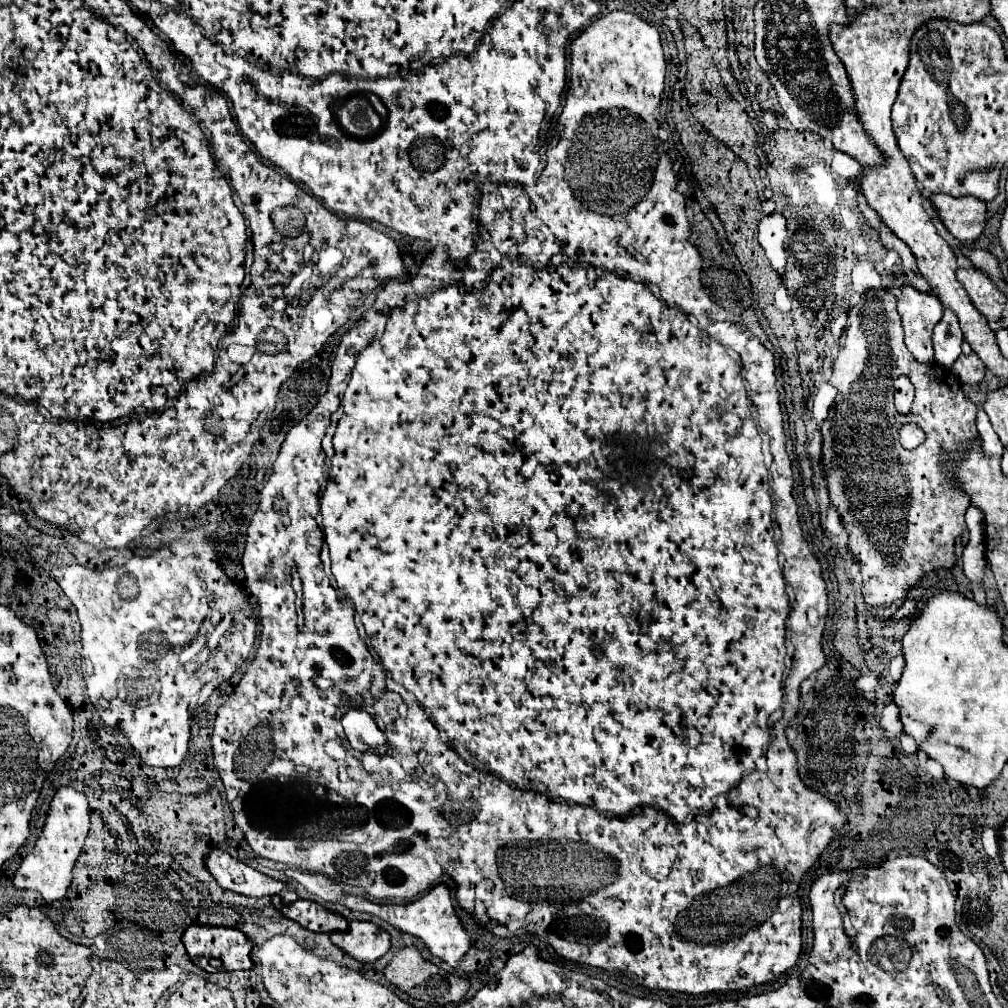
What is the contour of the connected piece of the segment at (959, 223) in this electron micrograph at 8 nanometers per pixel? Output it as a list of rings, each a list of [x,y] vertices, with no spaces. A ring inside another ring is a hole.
[[[936,193],[928,197],[930,205],[938,213],[938,219],[946,231],[966,243],[976,241],[986,227],[986,203],[976,197],[952,197],[946,193]]]

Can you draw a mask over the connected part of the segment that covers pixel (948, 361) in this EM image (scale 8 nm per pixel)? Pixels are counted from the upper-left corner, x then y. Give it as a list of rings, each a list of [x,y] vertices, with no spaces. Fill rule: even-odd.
[[[944,307],[944,317],[934,327],[934,357],[936,357],[936,363],[950,369],[962,353],[960,345],[962,345],[962,331],[960,331],[958,319],[952,315],[950,309]]]

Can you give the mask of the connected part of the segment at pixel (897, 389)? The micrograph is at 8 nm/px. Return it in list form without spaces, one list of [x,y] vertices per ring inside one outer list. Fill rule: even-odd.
[[[908,377],[894,379],[894,403],[900,413],[908,413],[914,399],[914,385],[908,381]]]

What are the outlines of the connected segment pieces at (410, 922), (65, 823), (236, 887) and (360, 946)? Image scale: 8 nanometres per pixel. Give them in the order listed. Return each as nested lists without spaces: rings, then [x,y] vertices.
[[[436,885],[424,897],[410,901],[406,905],[378,905],[364,897],[344,895],[344,893],[340,893],[340,889],[338,889],[336,899],[332,899],[332,903],[340,903],[340,905],[348,907],[350,911],[364,911],[364,913],[380,917],[382,921],[390,923],[400,933],[408,933],[408,935],[420,939],[434,957],[446,961],[450,967],[456,967],[458,961],[464,957],[464,953],[470,949],[470,937],[468,937],[464,925],[460,923],[460,919],[456,917],[456,911],[454,911],[452,899],[450,899],[450,891],[446,885]]]
[[[68,785],[60,787],[54,799],[50,801],[48,817],[44,821],[44,829],[36,841],[36,847],[26,855],[26,859],[22,861],[22,865],[14,875],[14,887],[38,891],[46,903],[54,903],[62,899],[70,887],[72,867],[80,855],[88,829],[90,829],[88,799]]]
[[[212,849],[204,857],[204,867],[208,869],[208,873],[216,879],[216,883],[222,889],[234,891],[238,895],[256,897],[256,899],[278,895],[282,899],[282,903],[292,903],[298,899],[298,895],[290,883],[282,883],[264,873],[258,873],[256,869],[230,857],[222,849]]]
[[[352,921],[346,931],[330,933],[330,937],[338,949],[360,963],[374,963],[390,949],[388,933],[368,921]]]

